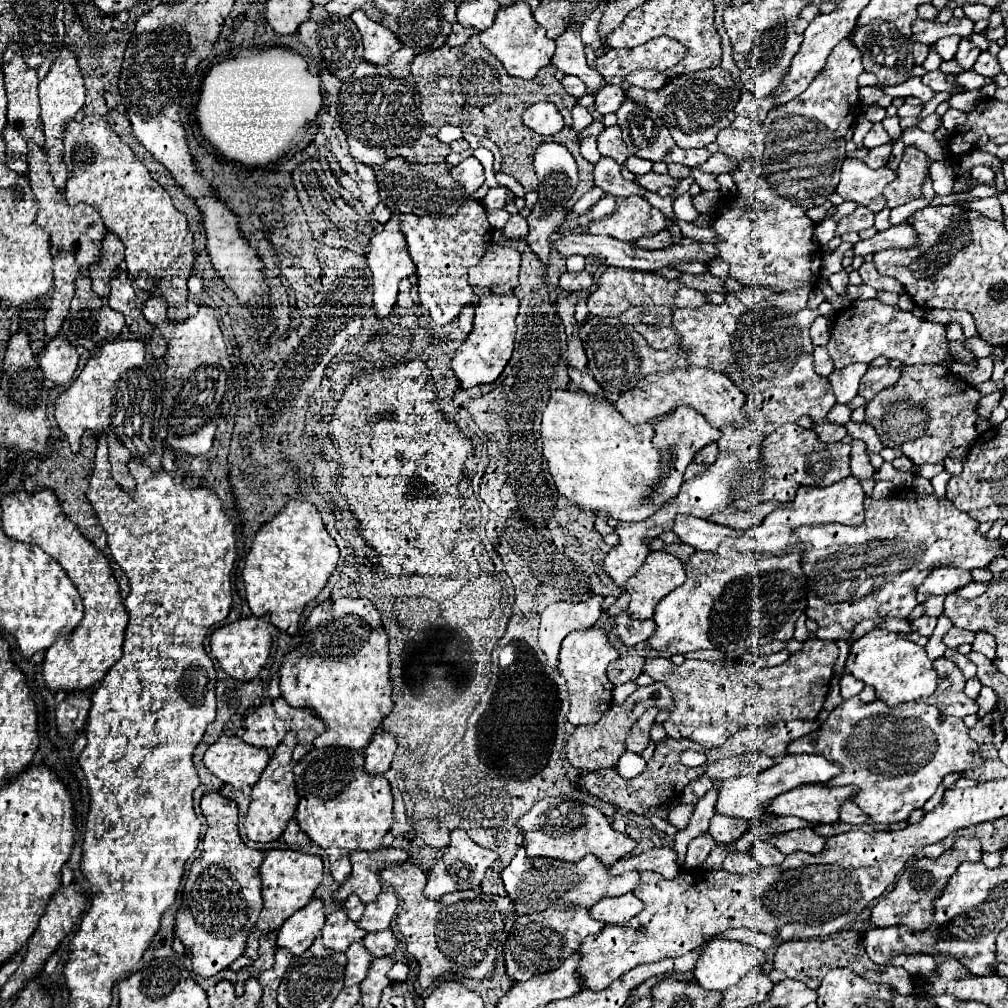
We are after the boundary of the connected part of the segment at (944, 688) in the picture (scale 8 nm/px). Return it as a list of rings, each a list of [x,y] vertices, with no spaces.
[[[943,656],[933,660],[933,668],[939,674],[939,688],[925,702],[937,704],[943,714],[951,714],[951,716],[959,716],[959,718],[967,716],[967,714],[977,714],[977,710],[979,710],[977,702],[967,698],[963,692],[967,678],[961,674],[961,670]]]

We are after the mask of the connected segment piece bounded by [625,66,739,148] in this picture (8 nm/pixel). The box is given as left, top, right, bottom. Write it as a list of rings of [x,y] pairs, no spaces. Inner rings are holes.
[[[719,66],[681,74],[673,80],[673,84],[667,84],[657,92],[645,92],[637,86],[631,86],[625,94],[625,98],[637,100],[639,104],[645,104],[657,112],[663,124],[671,130],[679,148],[705,148],[709,142],[713,142],[723,128],[729,128],[731,120],[735,118],[735,104],[739,102],[737,84],[733,82],[731,74]]]

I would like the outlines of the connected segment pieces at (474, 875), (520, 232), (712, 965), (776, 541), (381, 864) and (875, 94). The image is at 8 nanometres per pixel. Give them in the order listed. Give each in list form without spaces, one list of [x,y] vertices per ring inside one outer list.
[[[455,830],[451,834],[451,842],[447,846],[447,852],[441,856],[441,860],[433,866],[433,870],[427,876],[427,886],[423,890],[423,894],[427,898],[441,898],[443,894],[449,892],[457,892],[457,890],[467,890],[467,888],[475,888],[481,884],[481,880],[485,878],[487,868],[497,860],[497,854],[493,850],[485,850],[479,844],[475,844],[465,830]]]
[[[513,214],[507,224],[503,226],[503,234],[507,238],[523,238],[529,234],[529,226],[525,222],[525,218],[521,218],[521,214]]]
[[[725,938],[709,940],[695,964],[695,978],[705,990],[719,990],[737,984],[751,968],[763,966],[763,954],[749,944]]]
[[[849,476],[829,488],[799,488],[793,502],[775,508],[761,524],[743,532],[743,536],[727,538],[717,552],[695,552],[687,566],[687,580],[673,592],[669,592],[655,608],[655,632],[649,644],[657,652],[687,654],[701,648],[715,648],[721,652],[745,652],[759,648],[771,640],[791,640],[797,618],[807,608],[807,578],[801,568],[801,540],[793,534],[803,524],[839,522],[839,524],[861,524],[863,522],[863,500],[865,492],[857,478]]]
[[[381,848],[377,852],[351,852],[353,872],[333,894],[335,902],[343,902],[349,894],[357,894],[363,904],[377,900],[381,894],[381,870],[389,864],[401,864],[407,860],[407,854],[399,848]]]
[[[867,86],[867,88],[861,88],[861,90],[859,90],[859,100],[861,100],[861,104],[865,104],[865,106],[875,104],[881,96],[883,96],[883,90],[877,88],[877,86]]]

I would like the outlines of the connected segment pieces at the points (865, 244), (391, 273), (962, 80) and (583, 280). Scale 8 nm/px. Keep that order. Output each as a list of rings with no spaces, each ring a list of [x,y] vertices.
[[[901,222],[883,232],[877,232],[869,240],[859,240],[857,244],[853,244],[853,254],[867,256],[867,254],[875,254],[885,248],[911,248],[915,244],[915,238],[917,234],[913,232],[913,226]]]
[[[393,214],[389,218],[389,222],[383,226],[383,230],[379,234],[375,234],[371,238],[371,244],[369,244],[367,262],[369,262],[369,268],[373,272],[373,306],[375,306],[379,318],[385,318],[391,312],[391,308],[395,306],[395,300],[397,300],[397,284],[403,278],[407,278],[409,274],[415,272],[415,264],[409,258],[407,242],[405,242],[405,236],[401,234],[399,222],[401,222],[399,216]]]
[[[973,70],[956,74],[955,78],[956,83],[961,85],[965,90],[981,88],[986,84],[985,77],[977,74]]]
[[[583,270],[583,272],[565,272],[561,278],[559,278],[559,286],[563,292],[571,294],[571,292],[579,292],[579,290],[585,290],[593,284],[593,276]]]

